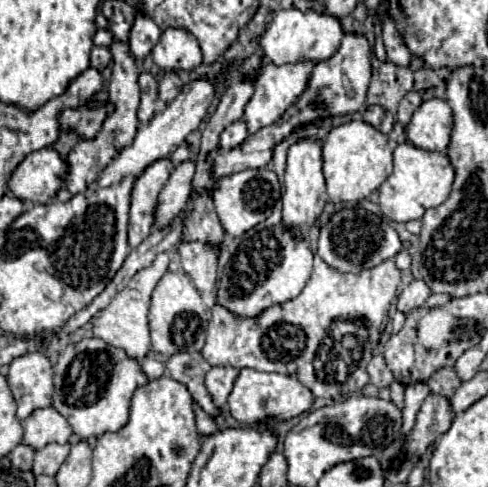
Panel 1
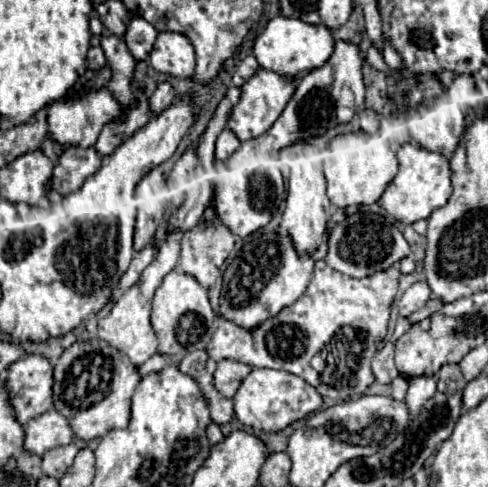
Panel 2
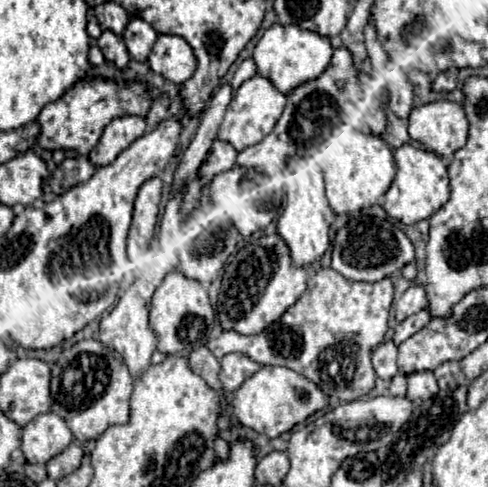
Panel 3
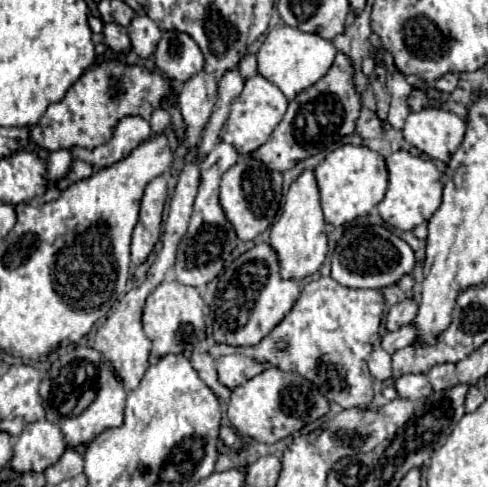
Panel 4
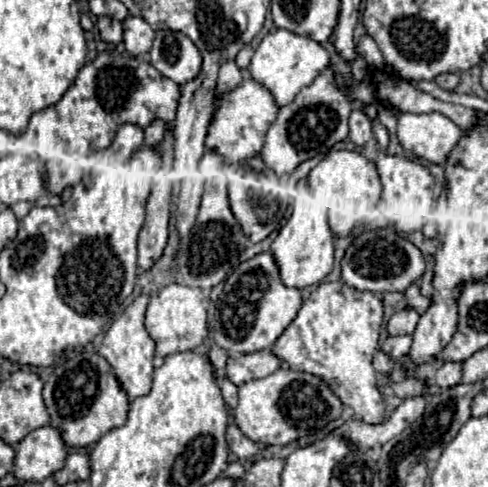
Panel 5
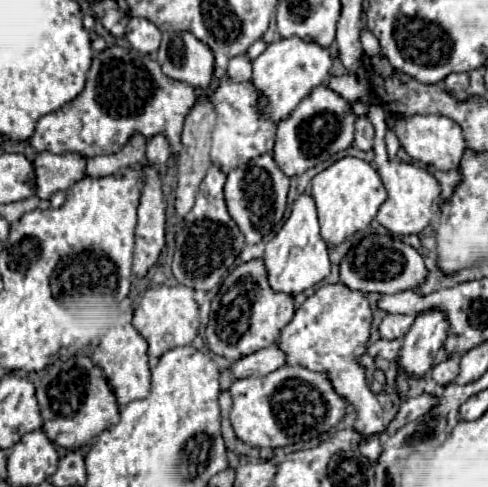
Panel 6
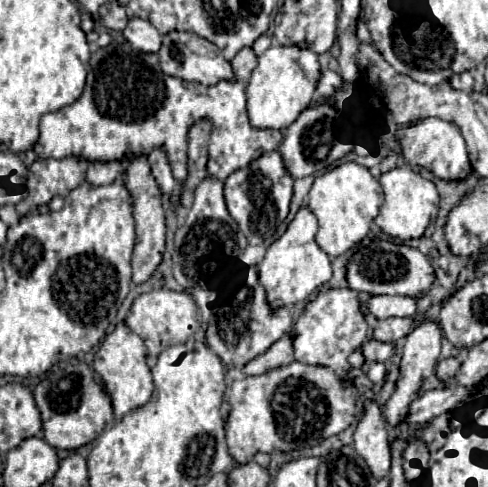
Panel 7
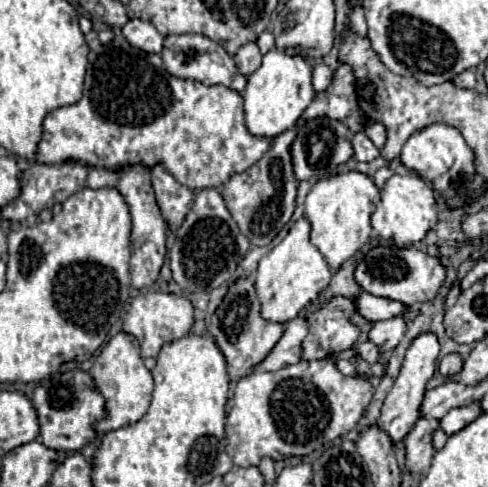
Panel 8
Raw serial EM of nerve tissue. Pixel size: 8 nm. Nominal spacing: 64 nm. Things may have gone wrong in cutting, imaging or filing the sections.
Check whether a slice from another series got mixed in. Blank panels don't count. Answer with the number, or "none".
none

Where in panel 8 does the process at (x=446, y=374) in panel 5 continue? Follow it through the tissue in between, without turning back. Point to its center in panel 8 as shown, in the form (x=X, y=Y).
(x=450, y=365)

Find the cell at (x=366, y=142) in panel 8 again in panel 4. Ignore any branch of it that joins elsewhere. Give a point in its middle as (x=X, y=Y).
(x=368, y=126)

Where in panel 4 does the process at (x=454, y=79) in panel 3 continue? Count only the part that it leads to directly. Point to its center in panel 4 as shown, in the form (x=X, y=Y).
(x=449, y=83)

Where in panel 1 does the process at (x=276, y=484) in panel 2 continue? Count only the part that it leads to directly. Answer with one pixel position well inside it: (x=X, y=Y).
(x=273, y=479)

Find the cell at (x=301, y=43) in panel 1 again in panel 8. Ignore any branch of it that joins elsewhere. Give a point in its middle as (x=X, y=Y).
(x=277, y=93)

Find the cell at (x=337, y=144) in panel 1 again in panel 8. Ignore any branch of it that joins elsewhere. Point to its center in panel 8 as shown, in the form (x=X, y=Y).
(x=339, y=208)

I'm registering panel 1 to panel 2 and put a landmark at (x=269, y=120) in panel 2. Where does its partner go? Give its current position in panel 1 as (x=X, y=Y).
(x=273, y=119)

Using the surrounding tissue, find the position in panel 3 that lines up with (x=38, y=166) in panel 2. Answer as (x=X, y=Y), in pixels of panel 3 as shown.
(x=37, y=168)

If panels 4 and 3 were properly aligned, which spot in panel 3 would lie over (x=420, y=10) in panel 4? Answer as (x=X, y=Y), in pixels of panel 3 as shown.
(x=416, y=14)

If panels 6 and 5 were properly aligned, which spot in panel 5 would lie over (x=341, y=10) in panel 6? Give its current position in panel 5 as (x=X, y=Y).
(x=335, y=9)

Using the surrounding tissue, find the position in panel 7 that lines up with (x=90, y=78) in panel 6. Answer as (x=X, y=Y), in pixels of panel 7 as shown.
(x=90, y=78)

